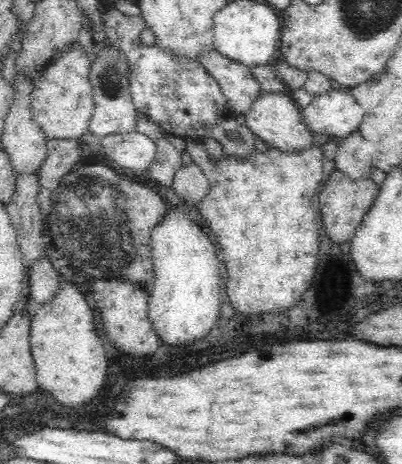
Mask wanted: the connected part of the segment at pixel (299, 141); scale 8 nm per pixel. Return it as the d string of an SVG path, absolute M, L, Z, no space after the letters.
M262 90L243 116L246 127L268 146L275 146L279 150L303 150L313 143L312 132L304 125L301 108L290 91Z

